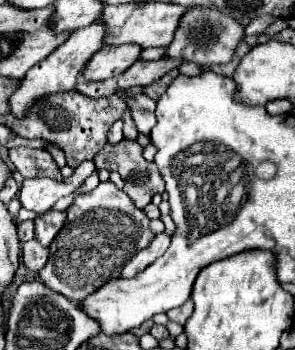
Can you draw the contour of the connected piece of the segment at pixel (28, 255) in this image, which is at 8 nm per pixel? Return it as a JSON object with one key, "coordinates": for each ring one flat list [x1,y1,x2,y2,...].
{"coordinates":[[28,240,22,244,22,262,28,270,38,272,44,268,48,260,48,248,40,246,36,240]]}

